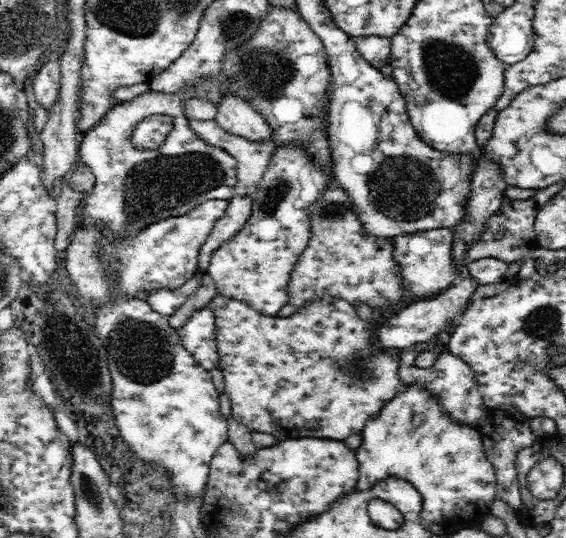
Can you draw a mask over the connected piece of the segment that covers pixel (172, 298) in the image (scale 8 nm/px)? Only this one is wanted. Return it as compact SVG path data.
M198 270L193 277L179 288L159 288L159 290L151 290L146 295L146 301L155 312L169 317L175 314L181 308L181 305L187 302L189 296L200 286L201 279L204 275L205 272Z

